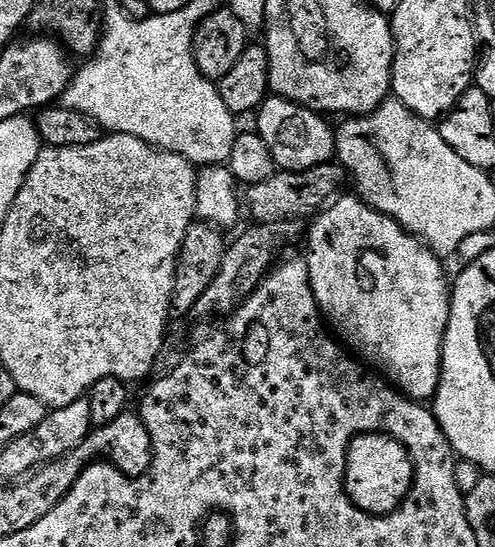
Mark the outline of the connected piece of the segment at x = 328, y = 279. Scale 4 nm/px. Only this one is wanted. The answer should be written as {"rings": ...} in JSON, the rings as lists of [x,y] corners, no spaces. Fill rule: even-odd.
{"rings":[[[356,195],[344,196],[334,200],[324,212],[318,212],[312,223],[308,225],[308,227],[310,226],[309,253],[307,253],[309,281],[313,287],[317,305],[321,308],[321,315],[327,321],[328,327],[339,337],[340,343],[347,346],[350,353],[360,357],[370,369],[380,373],[398,392],[403,392],[409,399],[418,402],[432,401],[433,395],[437,392],[438,380],[441,377],[441,347],[445,341],[445,327],[449,321],[449,298],[451,295],[450,281],[448,279],[445,281],[445,272],[441,269],[442,261],[436,252],[432,252],[417,237],[410,236],[401,223],[393,217],[375,211]]]}

